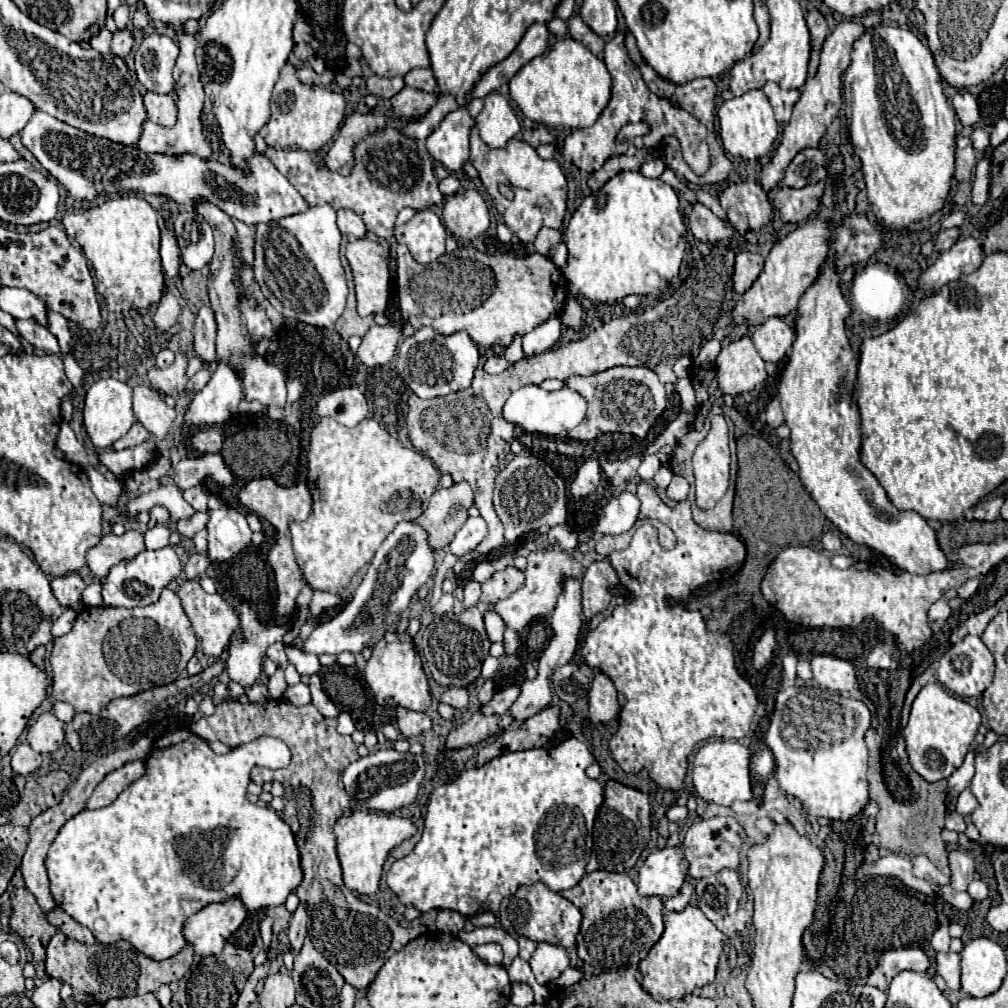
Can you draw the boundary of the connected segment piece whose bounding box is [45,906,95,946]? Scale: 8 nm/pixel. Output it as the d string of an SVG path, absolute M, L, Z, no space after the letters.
M59 906L53 908L53 910L49 910L49 912L45 912L45 916L47 916L47 920L49 920L55 928L59 928L67 938L73 938L73 940L77 940L77 942L83 942L83 944L87 944L87 946L95 942L91 930L85 928L85 926L81 926L79 922L75 922L75 920L73 920L69 914L65 914Z

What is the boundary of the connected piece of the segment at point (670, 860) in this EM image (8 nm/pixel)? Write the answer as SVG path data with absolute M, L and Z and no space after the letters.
M667 846L653 852L639 868L637 886L641 896L675 896L681 884L687 880L687 868L689 862L685 860L681 848Z

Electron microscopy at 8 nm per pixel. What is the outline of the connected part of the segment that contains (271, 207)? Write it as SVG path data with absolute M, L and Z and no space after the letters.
M35 110L27 126L21 130L21 142L41 162L41 166L69 190L69 194L83 200L93 200L99 194L139 192L161 194L171 202L191 206L197 198L207 198L231 218L243 220L249 226L293 216L309 208L307 200L263 154L253 154L247 170L221 164L219 160L201 160L193 154L177 158L145 154L139 148L127 148L81 132L41 110Z

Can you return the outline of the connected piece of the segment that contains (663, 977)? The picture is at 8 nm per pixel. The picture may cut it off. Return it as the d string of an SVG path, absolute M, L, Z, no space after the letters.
M687 906L681 912L667 912L663 916L663 922L665 932L661 940L649 950L647 958L639 962L639 970L643 974L643 988L655 1000L683 998L691 994L695 986L705 986L713 982L725 936L697 906Z

